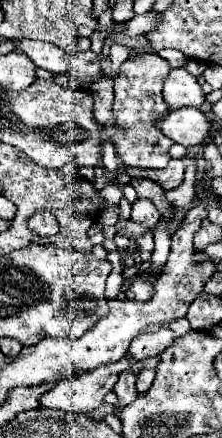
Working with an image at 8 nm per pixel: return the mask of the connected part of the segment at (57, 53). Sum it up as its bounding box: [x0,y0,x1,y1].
[16,39,72,73]

